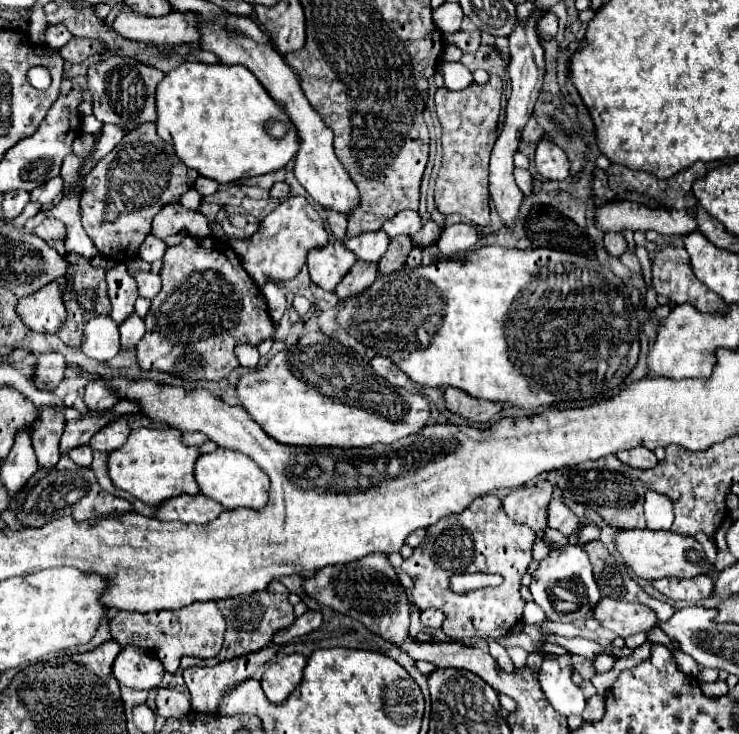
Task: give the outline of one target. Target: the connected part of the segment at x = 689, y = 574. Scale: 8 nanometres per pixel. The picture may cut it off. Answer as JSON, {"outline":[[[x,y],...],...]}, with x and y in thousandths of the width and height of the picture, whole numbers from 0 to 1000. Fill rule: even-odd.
{"outline":[[[840,722],[832,730],[832,749],[843,757],[846,768],[859,779],[859,785],[870,787],[870,790],[892,790],[892,787],[938,787],[943,782],[957,782],[968,774],[962,774],[962,768],[954,760],[951,744],[935,733],[935,730],[924,730],[924,728],[913,728],[913,725],[900,725],[900,722]]]}

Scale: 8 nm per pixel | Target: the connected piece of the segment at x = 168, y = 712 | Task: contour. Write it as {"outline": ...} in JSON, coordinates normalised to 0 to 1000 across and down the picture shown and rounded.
{"outline":[[[215,937],[210,956],[212,956],[212,973],[221,978],[231,978],[231,975],[248,978],[250,973],[258,970],[256,951],[248,943],[234,937]]]}

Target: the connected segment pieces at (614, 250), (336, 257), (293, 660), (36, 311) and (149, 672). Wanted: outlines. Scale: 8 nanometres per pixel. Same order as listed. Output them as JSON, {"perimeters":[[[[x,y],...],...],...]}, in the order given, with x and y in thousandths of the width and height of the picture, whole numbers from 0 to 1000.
{"perimeters":[[[[821,316],[816,322],[817,337],[827,349],[840,349],[848,341],[848,330],[838,316]]],[[[453,330],[437,338],[426,338],[415,349],[415,362],[421,381],[437,395],[453,395],[470,368],[480,360],[480,346],[467,338],[467,332]]],[[[391,891],[383,899],[367,905],[353,924],[359,948],[372,959],[383,956],[405,935],[413,905],[415,896],[410,891]]],[[[69,384],[23,411],[23,428],[42,452],[74,455],[88,433],[88,417],[77,384]]],[[[166,880],[153,902],[156,926],[164,935],[180,940],[207,940],[215,937],[221,926],[221,905],[202,886],[188,886],[183,880]]]]}

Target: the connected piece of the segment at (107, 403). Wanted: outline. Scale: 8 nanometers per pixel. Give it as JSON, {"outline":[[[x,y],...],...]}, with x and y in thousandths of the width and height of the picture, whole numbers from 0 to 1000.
{"outline":[[[126,518],[115,526],[115,550],[120,559],[129,561],[142,561],[150,559],[158,548],[161,548],[161,537],[158,531],[153,531],[147,523],[142,523],[139,518]]]}

